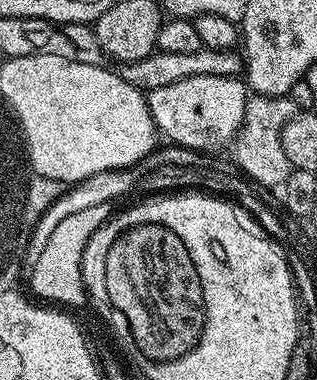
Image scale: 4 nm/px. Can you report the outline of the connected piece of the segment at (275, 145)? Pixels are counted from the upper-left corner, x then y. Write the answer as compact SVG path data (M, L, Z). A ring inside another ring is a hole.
M252 95L247 102L243 125L239 127L229 151L235 159L240 173L248 181L254 182L260 189L282 189L291 177L293 171L289 158L285 158L285 150L281 146L281 130L285 122L295 117L297 109L295 103L287 96L261 96ZM256 180L256 181L255 181ZM259 184L260 185L259 185ZM263 187L263 188L262 188Z

